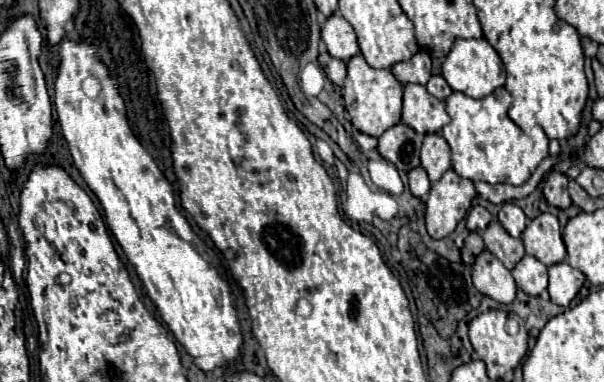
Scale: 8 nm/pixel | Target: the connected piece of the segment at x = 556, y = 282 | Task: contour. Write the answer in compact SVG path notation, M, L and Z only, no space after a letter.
M558 262L552 264L548 268L548 292L550 292L550 300L558 306L568 308L570 300L578 294L578 290L582 288L586 276L572 268L566 262Z

